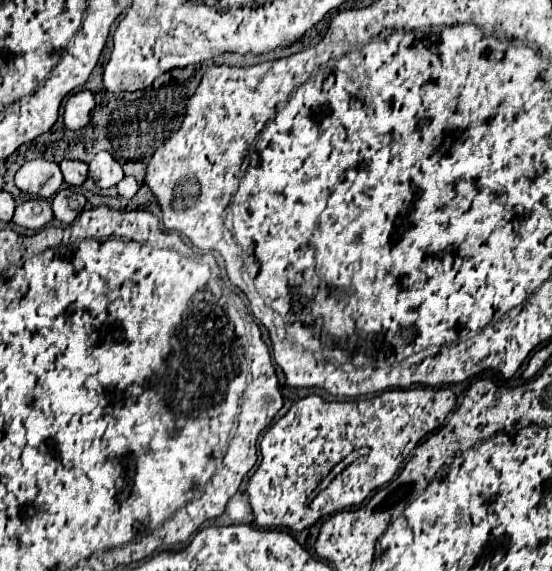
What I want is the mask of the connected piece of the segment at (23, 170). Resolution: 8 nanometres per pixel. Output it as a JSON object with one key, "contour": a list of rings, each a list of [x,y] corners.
{"contour":[[[36,159],[24,163],[16,173],[16,187],[32,197],[50,197],[64,183],[58,163]]]}

